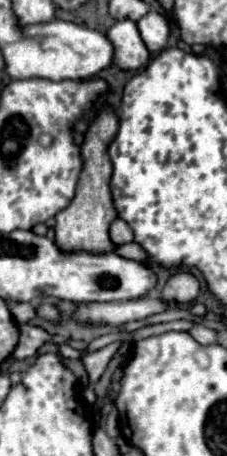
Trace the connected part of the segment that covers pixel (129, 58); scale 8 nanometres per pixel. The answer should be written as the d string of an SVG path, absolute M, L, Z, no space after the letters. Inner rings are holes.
M117 21L109 33L107 33L111 45L113 45L113 55L115 63L125 69L125 71L135 71L141 69L149 63L151 53L147 51L135 21Z

